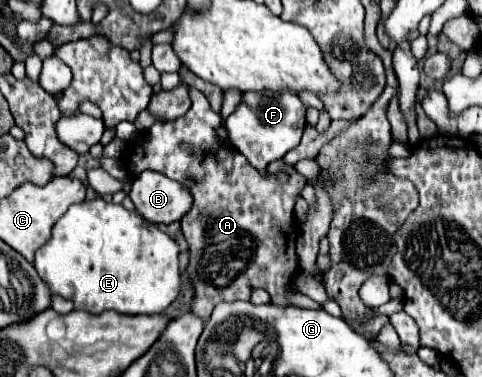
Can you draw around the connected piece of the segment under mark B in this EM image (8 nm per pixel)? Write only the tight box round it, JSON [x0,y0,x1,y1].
[128,171,192,225]

